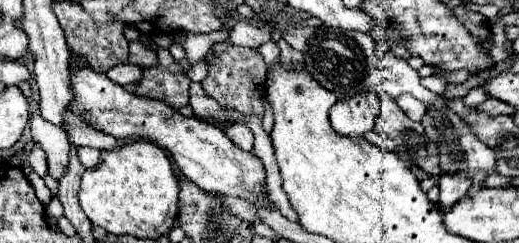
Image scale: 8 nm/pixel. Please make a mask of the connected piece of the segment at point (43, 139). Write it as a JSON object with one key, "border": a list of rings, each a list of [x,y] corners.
{"border":[[[27,80],[21,82],[21,92],[25,94],[25,98],[31,106],[31,136],[47,152],[49,174],[55,180],[59,180],[61,174],[63,174],[63,166],[67,164],[67,154],[69,154],[67,134],[65,134],[63,128],[53,126],[51,122],[45,122],[45,118],[37,112],[37,102],[33,98],[33,88]]]}

